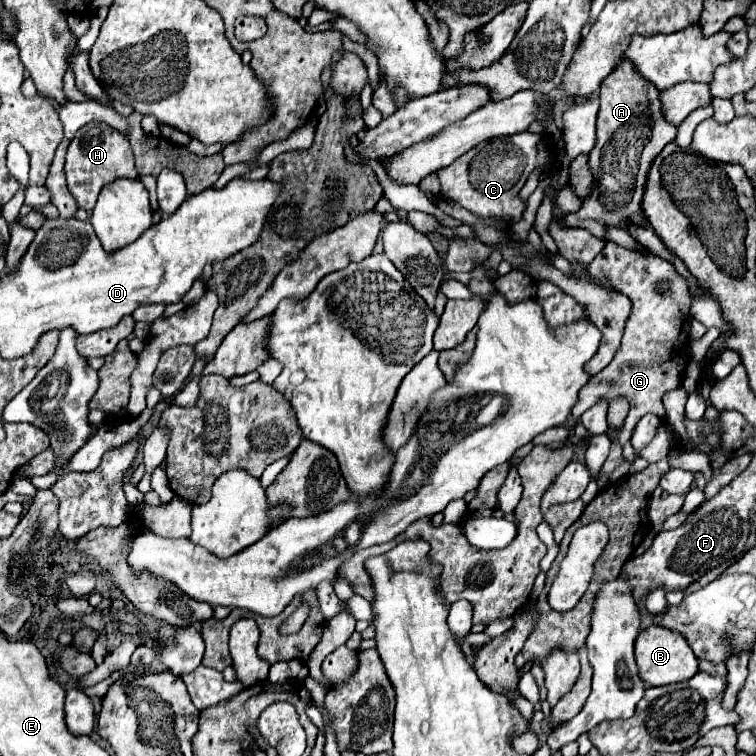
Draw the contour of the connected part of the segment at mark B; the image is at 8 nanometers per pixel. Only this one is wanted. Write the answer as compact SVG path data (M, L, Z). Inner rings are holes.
M654 624L654 626L648 626L646 630L642 630L634 642L634 656L636 656L638 674L648 686L674 684L674 682L686 680L698 672L698 660L690 652L690 646L686 644L686 640L682 640L682 636L678 632L668 630L664 626Z

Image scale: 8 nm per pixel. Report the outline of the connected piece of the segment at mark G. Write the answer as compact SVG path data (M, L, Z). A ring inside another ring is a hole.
M608 242L606 248L588 264L590 272L594 276L606 276L614 284L616 292L622 292L632 300L632 314L630 322L626 322L622 346L614 360L590 380L588 388L582 388L580 400L574 406L572 416L576 420L582 418L582 414L598 404L598 400L612 402L616 398L626 398L630 402L630 412L620 428L608 426L608 436L624 446L632 436L632 432L644 414L652 412L658 418L666 418L666 410L662 404L662 396L670 390L676 390L682 386L684 368L690 360L688 356L688 342L690 342L690 298L686 294L686 282L684 278L672 268L670 262L650 254L642 256L638 252L626 250L614 242ZM666 278L670 280L670 296L658 296L654 292L656 280Z

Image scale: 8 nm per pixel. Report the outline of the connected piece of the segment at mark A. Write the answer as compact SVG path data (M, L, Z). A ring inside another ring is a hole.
M626 58L622 60L610 76L600 84L600 112L598 112L598 130L596 146L590 152L590 168L596 180L594 192L582 202L582 208L576 214L570 214L560 220L566 228L586 228L592 234L604 238L606 226L626 228L630 222L646 222L642 216L642 192L646 182L646 172L650 160L662 148L676 138L678 128L670 124L664 116L660 90L642 78L634 64Z

